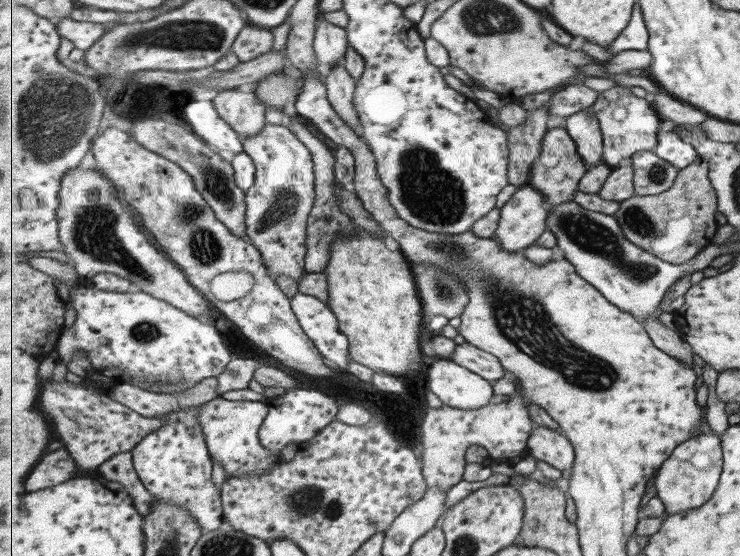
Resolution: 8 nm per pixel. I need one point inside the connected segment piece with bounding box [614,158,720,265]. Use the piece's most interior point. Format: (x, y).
(676, 225)

